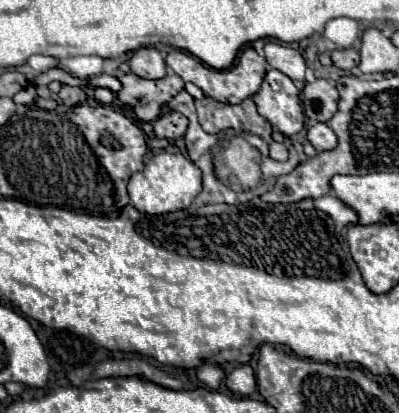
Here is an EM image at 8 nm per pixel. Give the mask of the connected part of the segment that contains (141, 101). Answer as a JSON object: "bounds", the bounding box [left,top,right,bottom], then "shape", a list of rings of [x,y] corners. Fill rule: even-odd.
{"bounds":[118,73,185,121],"shape":[[[134,73],[120,75],[122,91],[118,99],[122,103],[134,105],[138,119],[154,121],[154,105],[168,103],[174,95],[185,89],[185,83],[178,75],[166,75],[162,79],[142,79]]]}

